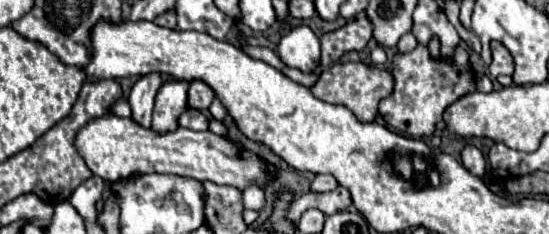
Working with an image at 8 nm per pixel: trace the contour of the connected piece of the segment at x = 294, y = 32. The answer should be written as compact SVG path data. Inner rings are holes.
M300 24L280 38L276 52L286 66L312 72L320 62L320 40L306 24Z

